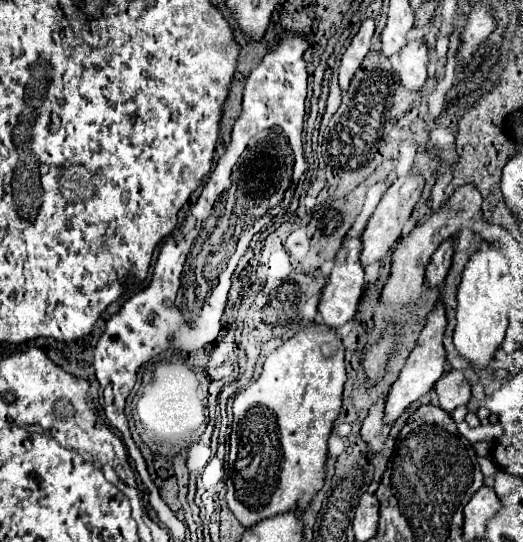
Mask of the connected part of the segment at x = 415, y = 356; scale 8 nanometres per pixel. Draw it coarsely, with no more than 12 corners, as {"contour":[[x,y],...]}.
{"contour":[[442,298],[386,400],[386,422],[432,390],[444,374]]}

